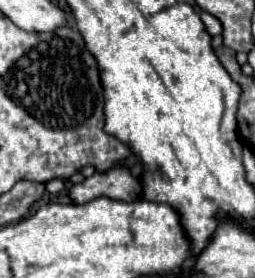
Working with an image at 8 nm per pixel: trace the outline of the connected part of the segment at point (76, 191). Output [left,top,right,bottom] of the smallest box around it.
[70,167,142,203]

